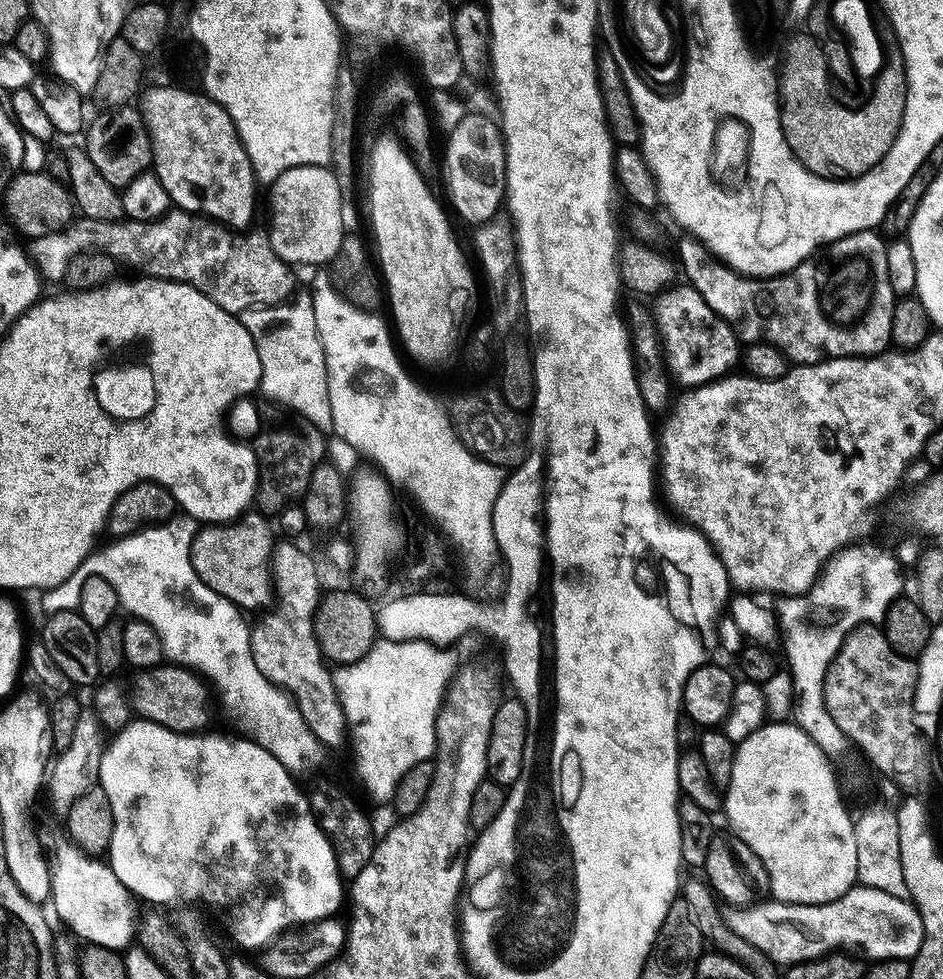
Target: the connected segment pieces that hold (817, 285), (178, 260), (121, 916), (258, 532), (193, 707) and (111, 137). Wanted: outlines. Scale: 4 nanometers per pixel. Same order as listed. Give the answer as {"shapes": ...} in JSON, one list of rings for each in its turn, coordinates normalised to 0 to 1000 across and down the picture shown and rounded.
{"shapes":[[[[932,236],[907,237],[891,245],[883,245],[860,264],[852,266],[839,278],[813,284],[789,282],[786,278],[779,278],[768,267],[759,265],[735,241],[726,240],[724,244],[721,249],[721,266],[719,265],[724,285],[736,296],[740,296],[744,304],[749,304],[749,313],[765,323],[780,338],[786,348],[811,347],[841,373],[866,372],[869,368],[889,364],[924,366],[934,363],[946,351],[948,313],[952,303],[944,292],[944,280],[940,280],[942,249]]],[[[180,215],[175,221],[160,225],[158,229],[135,223],[130,225],[81,223],[65,237],[33,242],[32,265],[48,287],[62,286],[64,288],[69,285],[71,270],[80,260],[101,255],[120,267],[128,266],[129,269],[137,270],[140,274],[150,274],[153,282],[164,282],[168,286],[188,286],[206,292],[211,298],[218,300],[223,308],[235,313],[235,317],[253,321],[263,315],[302,309],[311,301],[310,293],[314,290],[313,284],[310,283],[311,275],[291,257],[285,238],[280,235],[278,237],[267,236],[247,236],[215,219],[190,215]]],[[[68,860],[53,886],[53,923],[59,926],[65,942],[78,955],[86,956],[86,961],[124,970],[135,969],[141,963],[146,947],[145,920],[109,877],[92,874],[80,862]]],[[[264,521],[252,531],[213,538],[204,555],[204,577],[210,590],[256,623],[279,622],[291,613],[291,593],[286,583],[291,551],[284,531],[283,526]]],[[[175,676],[170,679],[168,682],[154,682],[152,684],[145,685],[143,687],[144,696],[140,699],[140,707],[138,703],[138,720],[139,726],[143,728],[145,732],[150,735],[158,735],[159,737],[163,737],[168,742],[176,742],[180,746],[185,746],[186,748],[201,748],[205,750],[211,749],[213,746],[220,745],[216,744],[221,740],[221,711],[223,715],[223,703],[220,698],[209,687],[205,686],[201,682],[192,682],[181,676]]],[[[133,108],[110,112],[107,118],[97,120],[91,131],[91,154],[100,170],[104,170],[104,176],[117,190],[130,193],[146,178],[158,175],[161,172],[161,146],[159,137],[155,133],[153,123],[148,118],[147,109]]]]}

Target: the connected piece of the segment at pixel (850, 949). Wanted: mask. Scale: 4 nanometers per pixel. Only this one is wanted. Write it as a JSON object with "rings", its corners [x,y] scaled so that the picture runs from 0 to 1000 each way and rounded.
{"rings":[[[905,905],[884,921],[870,923],[870,975],[877,977],[894,970],[899,974],[922,977],[922,982],[961,981],[973,974],[980,961],[980,943],[976,931],[966,918],[948,917],[915,905]]]}

